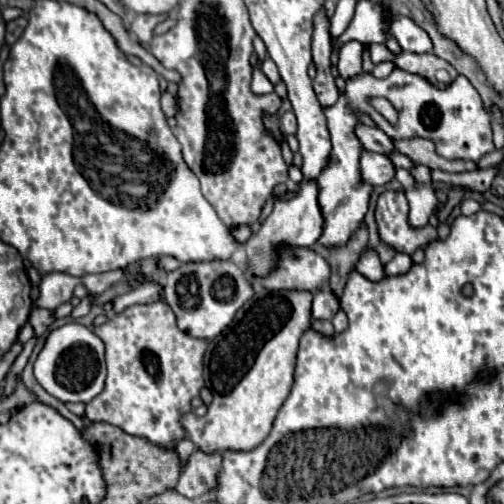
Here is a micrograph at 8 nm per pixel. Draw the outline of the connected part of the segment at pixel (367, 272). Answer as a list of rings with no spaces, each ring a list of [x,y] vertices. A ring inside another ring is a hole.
[[[363,249],[361,251],[361,255],[357,259],[357,265],[355,265],[355,271],[369,277],[371,281],[379,281],[385,275],[379,253],[375,249]]]

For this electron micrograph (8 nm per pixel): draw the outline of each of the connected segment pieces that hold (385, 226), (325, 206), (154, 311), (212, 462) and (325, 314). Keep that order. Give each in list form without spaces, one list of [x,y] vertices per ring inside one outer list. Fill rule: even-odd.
[[[385,191],[379,201],[377,201],[377,211],[375,211],[375,217],[377,217],[377,225],[379,225],[379,235],[381,239],[391,245],[393,249],[401,251],[401,253],[409,253],[413,255],[413,251],[417,247],[427,247],[427,243],[435,241],[437,239],[437,229],[433,225],[425,225],[425,227],[411,227],[409,221],[407,221],[407,215],[409,215],[409,205],[407,205],[407,199],[405,199],[405,193],[403,191]]]
[[[399,67],[393,69],[393,73],[385,79],[377,79],[371,73],[361,73],[347,79],[345,91],[339,95],[337,103],[325,107],[325,117],[329,119],[329,133],[333,143],[329,165],[321,171],[317,179],[321,187],[321,211],[325,211],[325,231],[319,239],[319,245],[325,247],[345,245],[368,211],[373,187],[362,180],[359,169],[359,159],[365,151],[355,135],[355,127],[359,125],[359,113],[369,115],[375,125],[393,139],[431,139],[435,143],[437,155],[445,159],[469,159],[477,162],[485,153],[495,150],[490,115],[485,111],[477,89],[469,83],[465,75],[459,75],[447,89],[437,89],[425,77],[407,73]],[[373,97],[387,97],[391,101],[391,105],[399,113],[396,125],[391,125],[381,113],[373,109]]]
[[[155,301],[147,305],[127,307],[123,313],[113,315],[103,325],[95,327],[95,335],[105,343],[105,359],[107,359],[107,383],[105,389],[87,403],[85,417],[93,423],[105,421],[121,427],[123,431],[145,437],[159,447],[173,449],[185,435],[185,429],[179,423],[179,417],[191,411],[191,399],[199,395],[203,387],[203,371],[201,359],[205,355],[207,343],[203,339],[185,337],[175,325],[175,315],[165,301]]]
[[[197,449],[181,469],[177,491],[189,499],[209,493],[217,483],[217,471],[221,469],[219,453],[205,453]]]
[[[319,289],[313,299],[313,319],[333,319],[333,315],[341,309],[339,297],[329,289]]]

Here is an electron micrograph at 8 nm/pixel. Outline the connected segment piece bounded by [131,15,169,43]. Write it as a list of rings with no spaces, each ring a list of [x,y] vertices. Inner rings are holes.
[[[137,15],[137,19],[131,25],[131,33],[141,41],[141,43],[149,43],[153,37],[153,29],[157,23],[161,23],[163,19],[167,19],[169,15]]]

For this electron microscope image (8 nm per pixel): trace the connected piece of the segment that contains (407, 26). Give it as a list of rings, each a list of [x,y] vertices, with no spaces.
[[[393,13],[393,17],[391,17],[391,35],[399,41],[403,51],[411,51],[411,53],[429,53],[429,51],[433,51],[431,37],[419,25],[415,25],[411,19],[407,19],[403,15]]]

